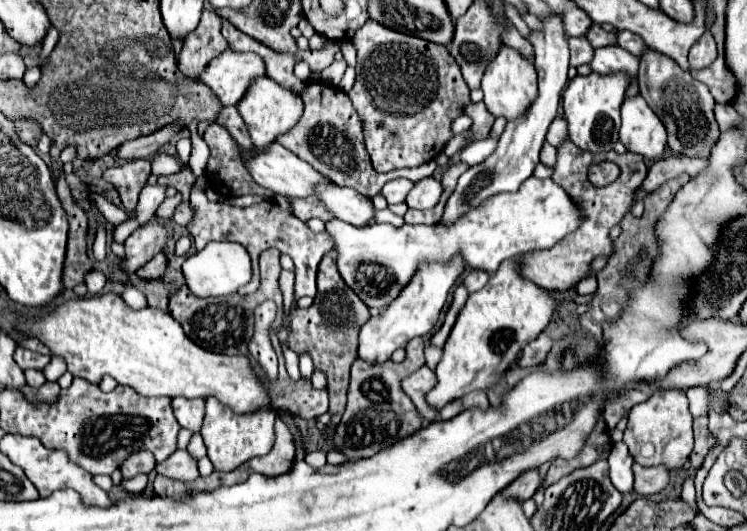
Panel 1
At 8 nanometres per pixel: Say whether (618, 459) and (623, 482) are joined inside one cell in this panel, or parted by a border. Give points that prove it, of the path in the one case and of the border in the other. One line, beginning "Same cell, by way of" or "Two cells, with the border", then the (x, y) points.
Same cell, by way of (623, 471)

